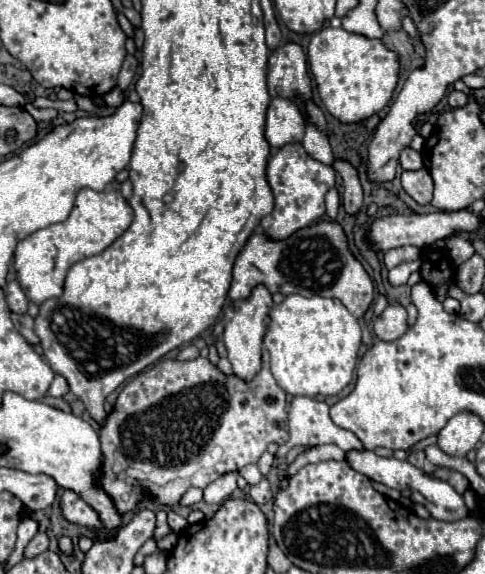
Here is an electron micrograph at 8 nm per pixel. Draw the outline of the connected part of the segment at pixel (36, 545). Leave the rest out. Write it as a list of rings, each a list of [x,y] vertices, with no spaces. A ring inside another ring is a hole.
[[[39,531],[39,533],[29,541],[29,545],[27,545],[27,549],[25,549],[25,557],[37,557],[37,555],[41,555],[47,547],[49,547],[49,537],[47,537],[45,531]]]

